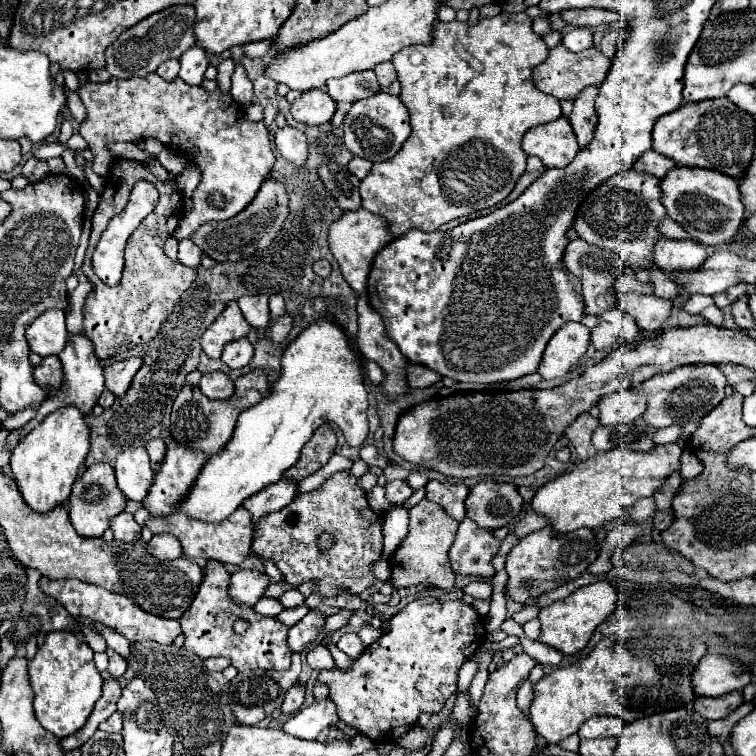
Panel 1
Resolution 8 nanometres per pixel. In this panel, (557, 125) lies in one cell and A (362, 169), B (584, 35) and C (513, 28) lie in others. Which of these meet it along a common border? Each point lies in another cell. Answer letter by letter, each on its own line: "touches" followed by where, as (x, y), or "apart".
A: apart
B: apart
C: touches (533, 127)

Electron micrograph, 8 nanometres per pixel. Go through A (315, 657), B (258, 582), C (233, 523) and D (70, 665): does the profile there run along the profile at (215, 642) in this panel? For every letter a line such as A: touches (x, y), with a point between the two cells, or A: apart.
A: apart
B: touches (232, 599)
C: touches (217, 560)
D: apart

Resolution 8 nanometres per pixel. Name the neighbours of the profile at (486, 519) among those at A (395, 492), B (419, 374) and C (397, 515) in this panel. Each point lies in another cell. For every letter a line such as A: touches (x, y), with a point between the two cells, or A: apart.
A: apart
B: apart
C: apart

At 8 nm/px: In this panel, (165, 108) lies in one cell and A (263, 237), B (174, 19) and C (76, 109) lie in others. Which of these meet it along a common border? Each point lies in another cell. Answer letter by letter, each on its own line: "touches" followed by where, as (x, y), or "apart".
A: touches (233, 215)
B: touches (132, 77)
C: touches (84, 106)

